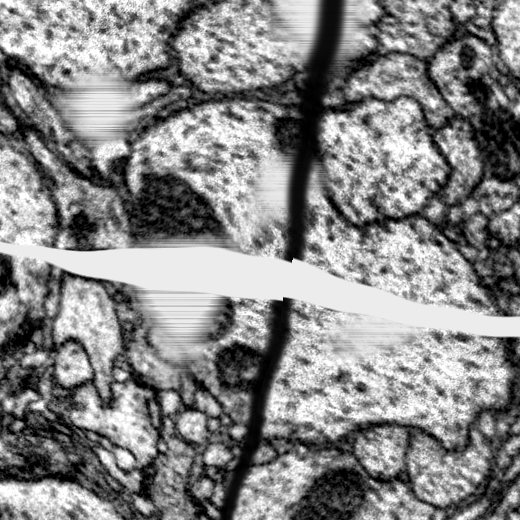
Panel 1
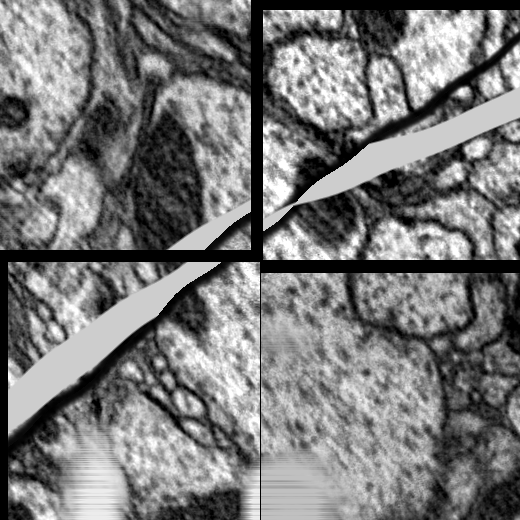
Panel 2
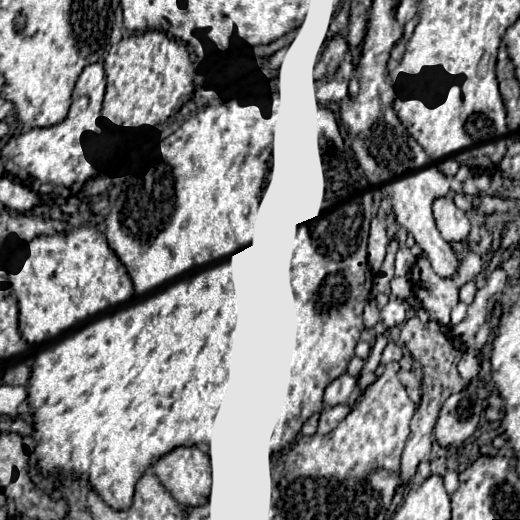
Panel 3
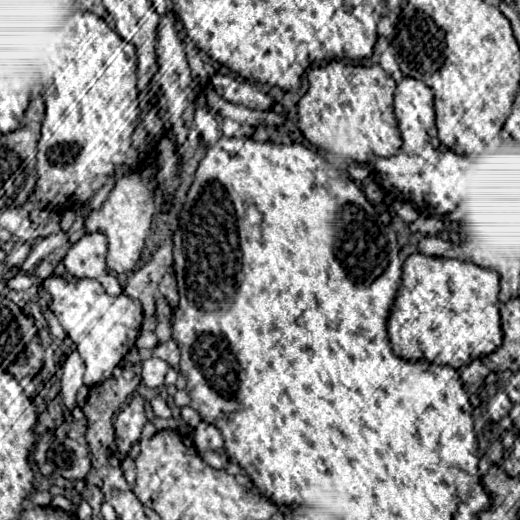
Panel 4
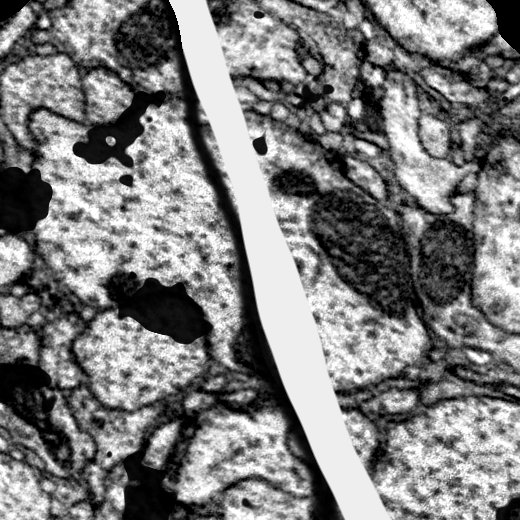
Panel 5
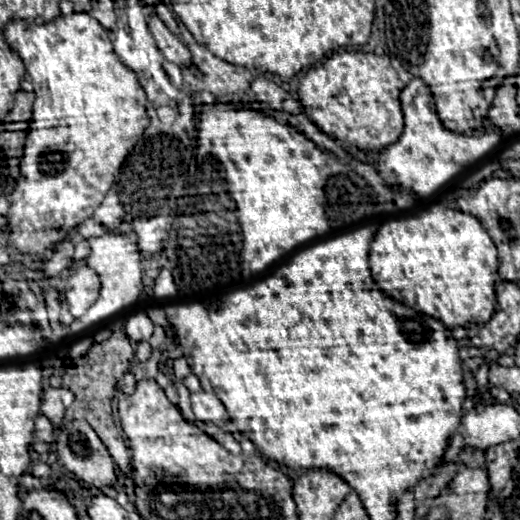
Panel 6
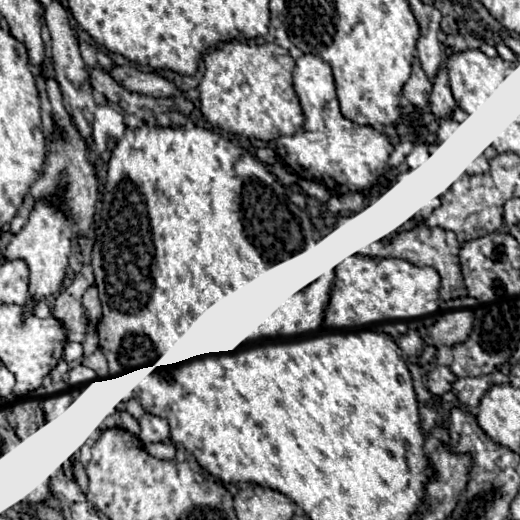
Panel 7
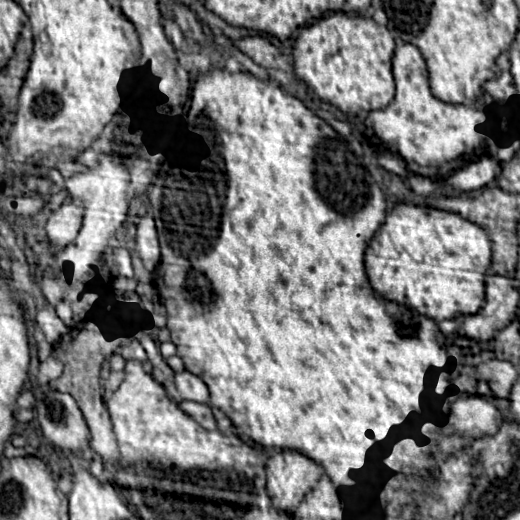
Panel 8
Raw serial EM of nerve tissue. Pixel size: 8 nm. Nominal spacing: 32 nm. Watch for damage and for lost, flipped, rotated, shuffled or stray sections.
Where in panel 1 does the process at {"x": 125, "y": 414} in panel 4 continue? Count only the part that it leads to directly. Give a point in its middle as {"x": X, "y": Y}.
{"x": 202, "y": 490}

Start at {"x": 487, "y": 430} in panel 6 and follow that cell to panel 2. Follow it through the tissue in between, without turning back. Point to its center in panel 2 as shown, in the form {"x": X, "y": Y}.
{"x": 465, "y": 422}

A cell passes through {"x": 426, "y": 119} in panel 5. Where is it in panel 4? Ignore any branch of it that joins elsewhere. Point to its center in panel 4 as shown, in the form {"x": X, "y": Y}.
{"x": 87, "y": 258}

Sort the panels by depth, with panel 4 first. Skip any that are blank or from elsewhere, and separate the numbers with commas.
4, 7, 1, 2, 3, 8, 5, 6

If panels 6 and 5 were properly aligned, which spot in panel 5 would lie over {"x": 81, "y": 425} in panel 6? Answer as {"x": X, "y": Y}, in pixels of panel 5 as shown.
{"x": 326, "y": 5}

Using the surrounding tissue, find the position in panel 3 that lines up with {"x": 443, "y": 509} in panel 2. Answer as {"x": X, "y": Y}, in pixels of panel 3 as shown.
{"x": 24, "y": 482}

